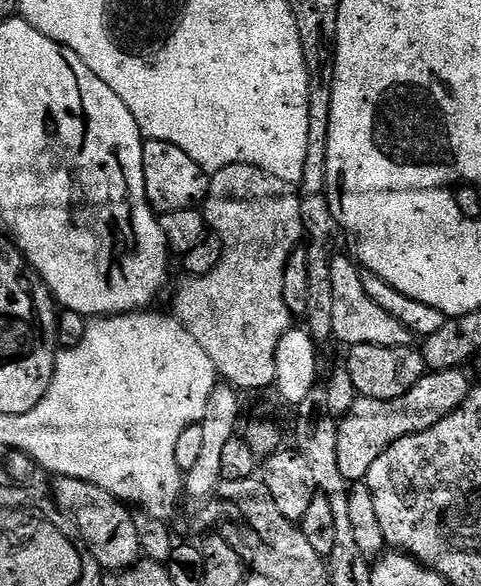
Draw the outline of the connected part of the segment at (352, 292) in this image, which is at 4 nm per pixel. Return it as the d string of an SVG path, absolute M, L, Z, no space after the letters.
M336 254L332 260L332 328L333 337L345 346L380 345L393 348L408 348L415 343L416 337L396 318L377 306L364 292L361 271L357 263L350 257Z

